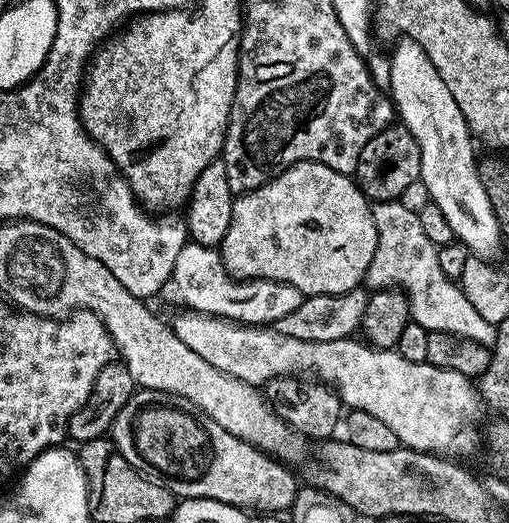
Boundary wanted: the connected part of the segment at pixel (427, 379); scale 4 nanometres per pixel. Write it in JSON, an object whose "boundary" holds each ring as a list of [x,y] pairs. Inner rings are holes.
{"boundary":[[[181,312],[172,320],[176,339],[192,347],[192,351],[196,351],[200,359],[212,363],[216,371],[224,371],[224,375],[232,375],[232,379],[240,379],[240,383],[265,387],[269,381],[278,377],[309,375],[329,385],[347,410],[363,409],[368,411],[368,415],[376,415],[376,419],[392,427],[398,436],[399,446],[451,459],[466,459],[462,457],[478,449],[478,424],[482,421],[484,402],[479,386],[471,378],[460,375],[460,371],[448,371],[426,361],[412,363],[394,349],[375,349],[365,340],[354,337],[332,339],[328,343],[308,343],[304,339],[288,339],[272,327],[244,325],[237,321],[227,321],[225,317],[210,317],[207,313]]]}

